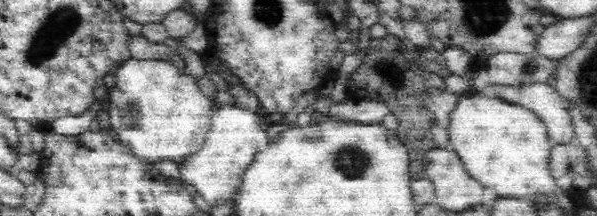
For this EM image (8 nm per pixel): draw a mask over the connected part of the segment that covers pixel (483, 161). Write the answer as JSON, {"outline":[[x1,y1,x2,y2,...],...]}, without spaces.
{"outline":[[462,93,458,95,457,104,454,105,453,109,446,114,446,123,445,131,447,131,447,149,455,152,457,154,457,159,461,160,465,171,477,181,480,181,481,184,487,188,493,188,498,197,524,197,532,199,532,196,537,192,543,192,546,194,549,189,556,189,555,184,553,183,553,178,549,176,547,172,547,153,551,147,550,143,545,138,545,130,543,130,543,124,537,122,537,118,533,118,533,114,527,109,523,109,519,106,505,104,503,101,500,101,493,96,485,96,473,93]]}

